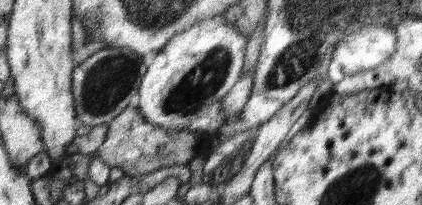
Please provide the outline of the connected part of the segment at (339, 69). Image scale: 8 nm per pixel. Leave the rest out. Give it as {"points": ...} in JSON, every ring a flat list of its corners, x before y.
{"points":[[383,23,365,25,357,33,349,35,349,41,339,43,328,67,332,84,360,71,373,69,385,63,397,46,395,27]]}

